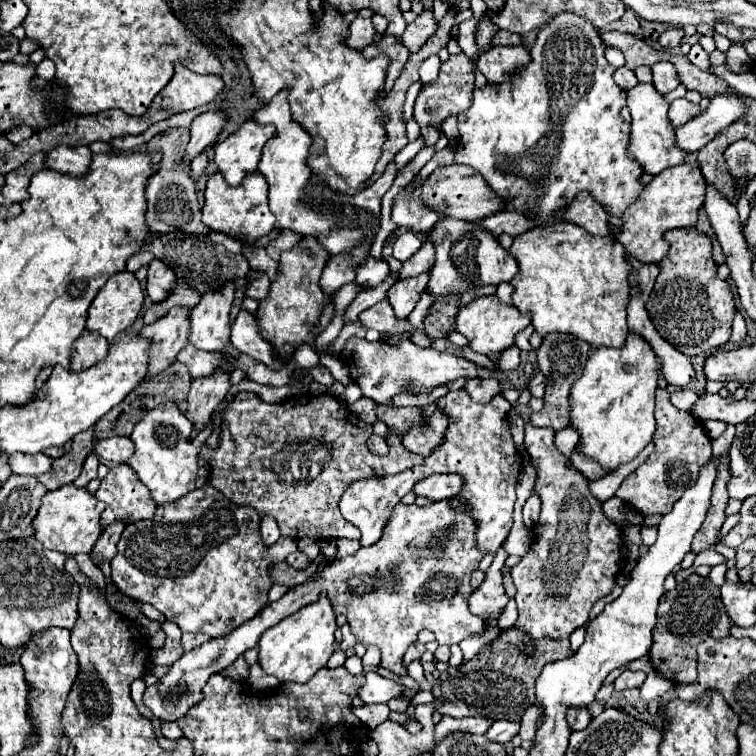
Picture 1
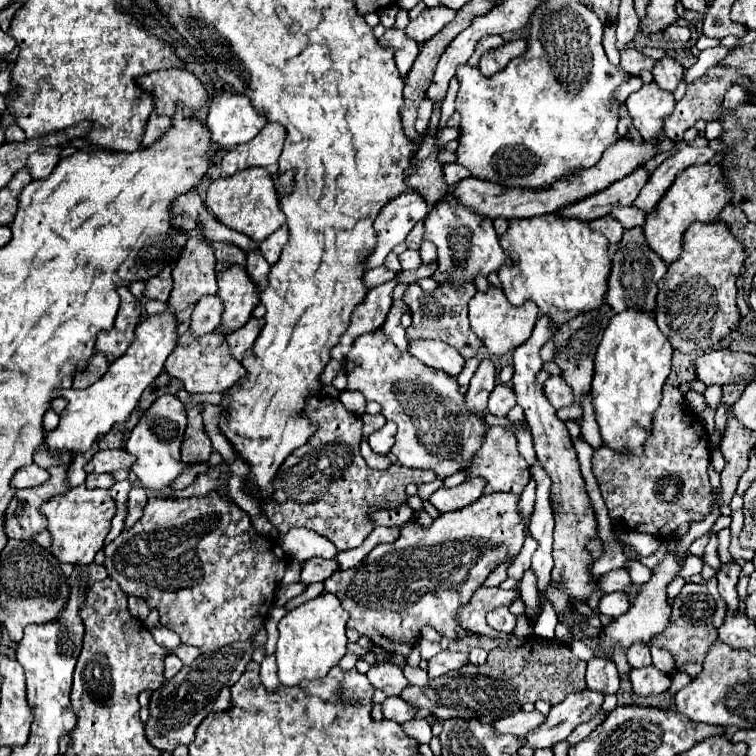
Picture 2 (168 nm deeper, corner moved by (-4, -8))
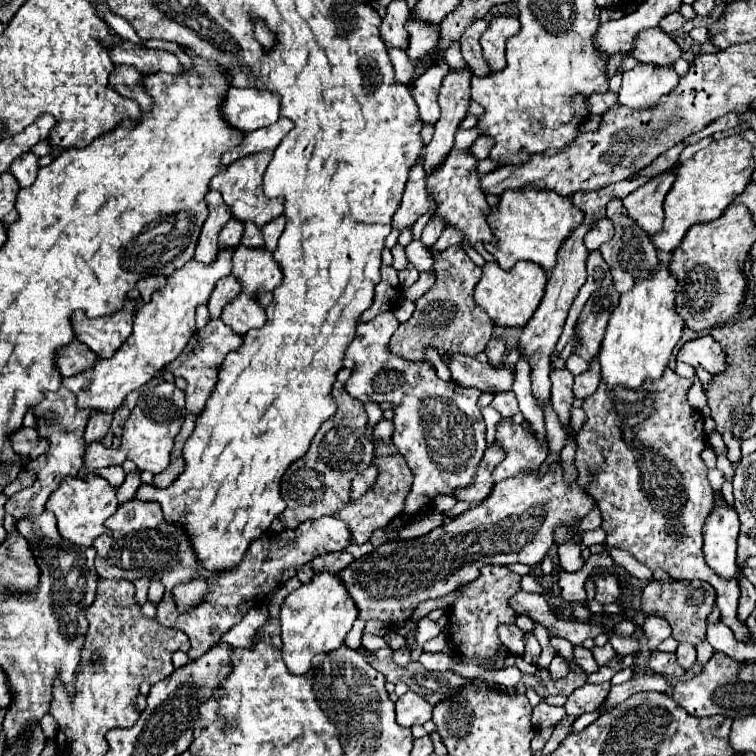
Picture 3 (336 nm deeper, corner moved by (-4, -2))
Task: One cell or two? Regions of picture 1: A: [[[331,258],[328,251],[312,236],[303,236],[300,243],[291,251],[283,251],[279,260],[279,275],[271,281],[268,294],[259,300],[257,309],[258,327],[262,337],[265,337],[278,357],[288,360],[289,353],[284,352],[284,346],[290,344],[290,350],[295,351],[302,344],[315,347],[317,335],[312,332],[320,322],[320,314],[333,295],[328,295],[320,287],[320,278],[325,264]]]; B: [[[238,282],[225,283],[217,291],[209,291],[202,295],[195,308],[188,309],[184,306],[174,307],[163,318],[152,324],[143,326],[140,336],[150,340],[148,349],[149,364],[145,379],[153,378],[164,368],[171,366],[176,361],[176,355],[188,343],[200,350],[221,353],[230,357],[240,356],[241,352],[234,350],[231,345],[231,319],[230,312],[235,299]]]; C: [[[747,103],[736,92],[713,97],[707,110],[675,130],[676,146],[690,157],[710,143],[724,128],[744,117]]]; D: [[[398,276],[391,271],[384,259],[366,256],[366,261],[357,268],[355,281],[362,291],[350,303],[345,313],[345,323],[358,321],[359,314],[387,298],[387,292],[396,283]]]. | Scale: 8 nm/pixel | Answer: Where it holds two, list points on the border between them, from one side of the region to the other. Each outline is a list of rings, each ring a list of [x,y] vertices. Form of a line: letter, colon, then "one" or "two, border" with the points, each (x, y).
A: one
B: two, border (190, 309), (188, 311), (189, 342)
C: one
D: two, border (390, 270), (387, 276), (379, 283), (362, 289)

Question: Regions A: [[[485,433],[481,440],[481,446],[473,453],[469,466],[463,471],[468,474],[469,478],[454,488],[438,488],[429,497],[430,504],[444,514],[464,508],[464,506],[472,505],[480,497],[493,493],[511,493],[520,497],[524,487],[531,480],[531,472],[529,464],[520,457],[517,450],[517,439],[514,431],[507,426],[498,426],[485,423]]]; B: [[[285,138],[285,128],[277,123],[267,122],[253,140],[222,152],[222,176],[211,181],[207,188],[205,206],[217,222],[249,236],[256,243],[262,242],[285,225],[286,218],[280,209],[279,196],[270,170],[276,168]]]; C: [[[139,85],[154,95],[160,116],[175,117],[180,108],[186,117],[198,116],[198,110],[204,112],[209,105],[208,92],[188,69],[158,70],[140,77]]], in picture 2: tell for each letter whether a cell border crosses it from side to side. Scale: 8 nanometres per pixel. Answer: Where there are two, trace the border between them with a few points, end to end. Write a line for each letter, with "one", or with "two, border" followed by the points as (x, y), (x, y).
A: two, border (469, 477), (479, 476), (484, 481), (483, 494)
B: two, border (270, 168), (266, 166), (247, 167), (231, 175), (222, 176)
C: one

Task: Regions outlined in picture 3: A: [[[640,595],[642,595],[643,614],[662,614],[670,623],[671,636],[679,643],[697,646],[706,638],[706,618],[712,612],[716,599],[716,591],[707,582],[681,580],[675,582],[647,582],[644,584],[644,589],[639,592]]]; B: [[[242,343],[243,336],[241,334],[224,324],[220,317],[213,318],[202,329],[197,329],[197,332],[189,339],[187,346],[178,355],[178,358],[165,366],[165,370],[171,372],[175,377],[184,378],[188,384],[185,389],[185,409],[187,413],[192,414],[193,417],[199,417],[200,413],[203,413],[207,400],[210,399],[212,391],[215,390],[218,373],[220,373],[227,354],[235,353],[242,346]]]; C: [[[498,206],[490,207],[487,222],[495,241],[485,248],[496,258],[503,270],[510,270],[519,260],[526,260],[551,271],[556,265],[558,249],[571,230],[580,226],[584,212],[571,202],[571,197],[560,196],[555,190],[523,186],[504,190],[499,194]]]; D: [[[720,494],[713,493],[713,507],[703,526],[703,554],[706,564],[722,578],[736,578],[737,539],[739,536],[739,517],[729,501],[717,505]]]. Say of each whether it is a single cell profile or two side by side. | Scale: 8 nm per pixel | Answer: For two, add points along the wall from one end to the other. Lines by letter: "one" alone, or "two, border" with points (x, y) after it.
A: one
B: one
C: one
D: one

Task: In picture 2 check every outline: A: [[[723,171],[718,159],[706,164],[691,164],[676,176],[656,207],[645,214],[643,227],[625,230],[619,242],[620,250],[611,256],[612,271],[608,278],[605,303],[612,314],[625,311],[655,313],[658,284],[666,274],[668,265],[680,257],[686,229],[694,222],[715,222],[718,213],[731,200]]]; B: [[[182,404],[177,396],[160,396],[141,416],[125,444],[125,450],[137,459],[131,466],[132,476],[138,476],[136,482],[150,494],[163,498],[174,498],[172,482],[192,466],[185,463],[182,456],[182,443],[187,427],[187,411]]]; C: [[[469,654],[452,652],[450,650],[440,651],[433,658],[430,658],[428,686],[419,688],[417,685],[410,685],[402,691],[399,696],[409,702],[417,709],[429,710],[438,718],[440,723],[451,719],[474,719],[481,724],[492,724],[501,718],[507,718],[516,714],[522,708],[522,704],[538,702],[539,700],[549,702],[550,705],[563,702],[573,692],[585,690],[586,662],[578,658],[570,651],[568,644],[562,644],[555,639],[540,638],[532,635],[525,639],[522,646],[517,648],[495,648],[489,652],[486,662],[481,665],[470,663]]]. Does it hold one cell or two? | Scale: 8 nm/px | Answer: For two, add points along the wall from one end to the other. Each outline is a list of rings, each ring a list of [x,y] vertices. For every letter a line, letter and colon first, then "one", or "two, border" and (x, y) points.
A: two, border (642, 227), (641, 230), (645, 242), (667, 265)
B: one
C: two, border (469, 661), (458, 668), (429, 680)

